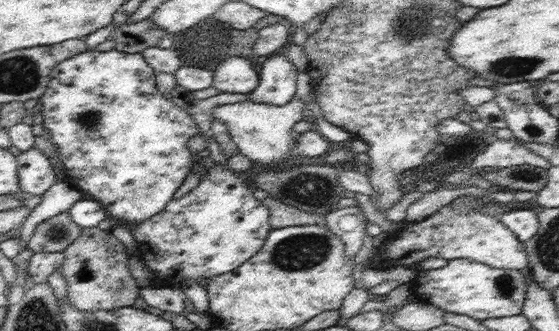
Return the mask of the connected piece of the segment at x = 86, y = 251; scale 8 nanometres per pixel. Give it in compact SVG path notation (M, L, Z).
M84 228L80 236L64 252L61 268L68 287L70 303L80 311L96 311L134 306L140 288L128 268L129 253L124 243L111 230Z

